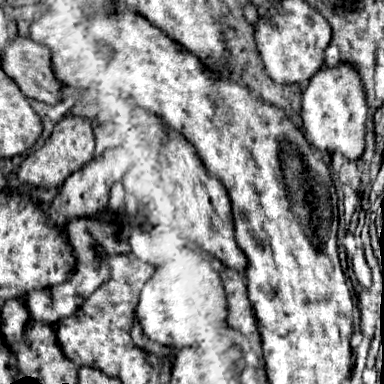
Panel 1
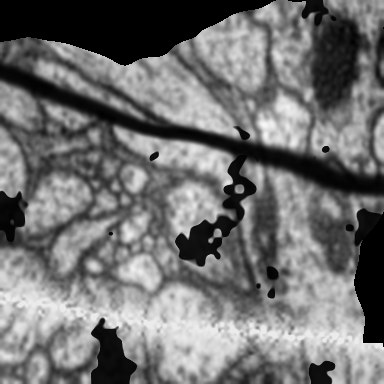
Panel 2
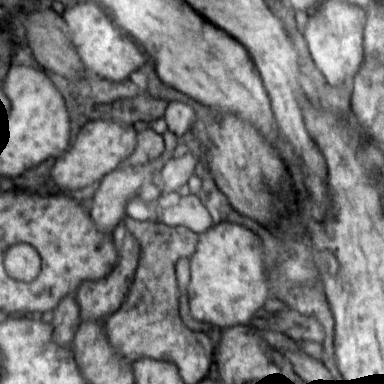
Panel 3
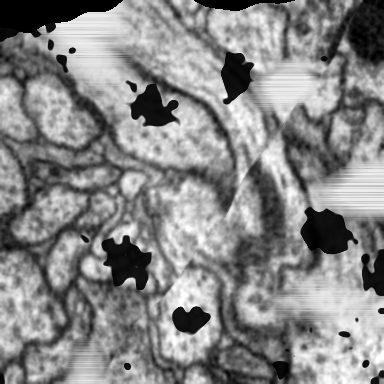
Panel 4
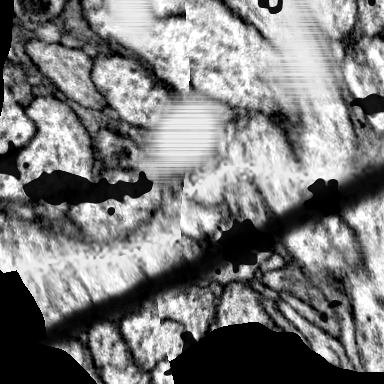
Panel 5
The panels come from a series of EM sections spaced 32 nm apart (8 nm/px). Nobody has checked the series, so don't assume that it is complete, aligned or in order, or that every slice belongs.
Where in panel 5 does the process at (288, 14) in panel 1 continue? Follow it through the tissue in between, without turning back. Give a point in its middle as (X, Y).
(373, 79)

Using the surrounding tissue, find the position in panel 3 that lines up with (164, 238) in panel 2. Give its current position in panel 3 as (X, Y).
(213, 181)

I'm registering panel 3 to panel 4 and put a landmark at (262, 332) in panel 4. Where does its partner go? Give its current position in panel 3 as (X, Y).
(307, 293)

